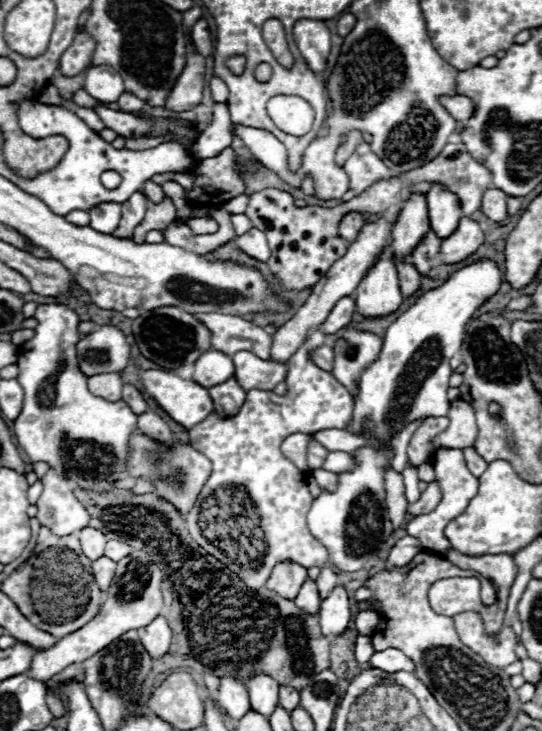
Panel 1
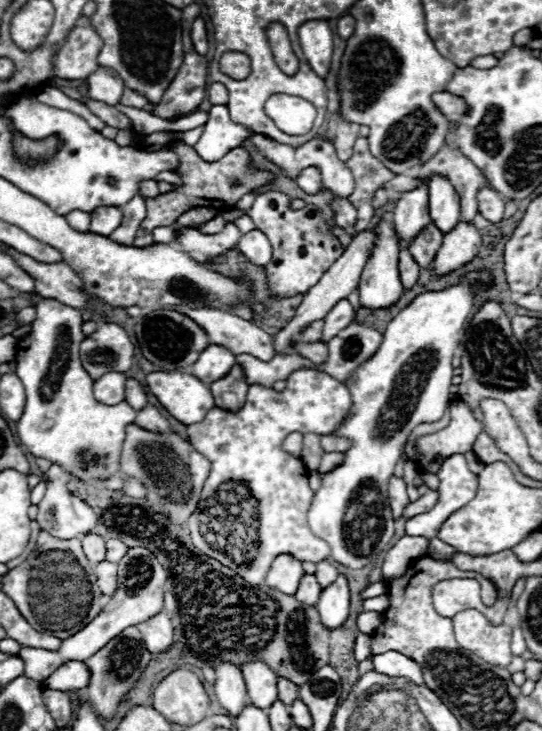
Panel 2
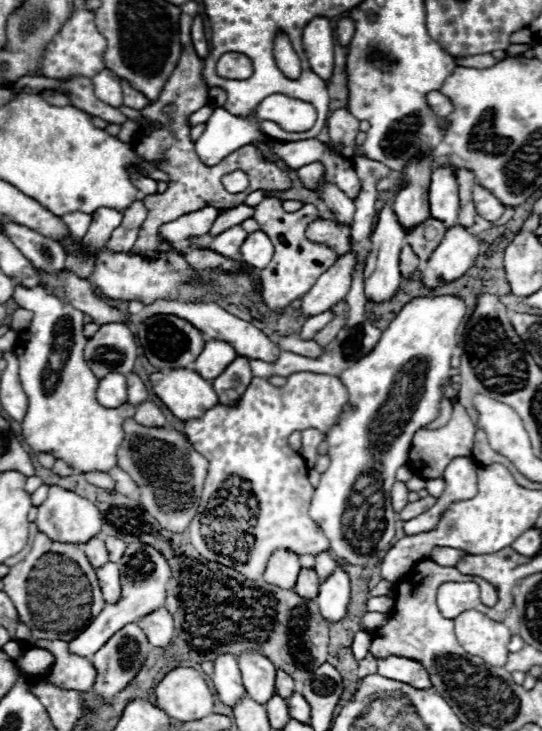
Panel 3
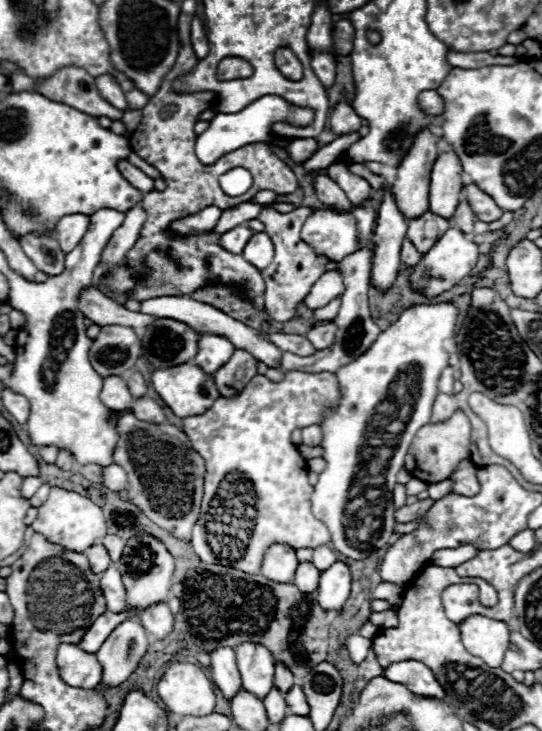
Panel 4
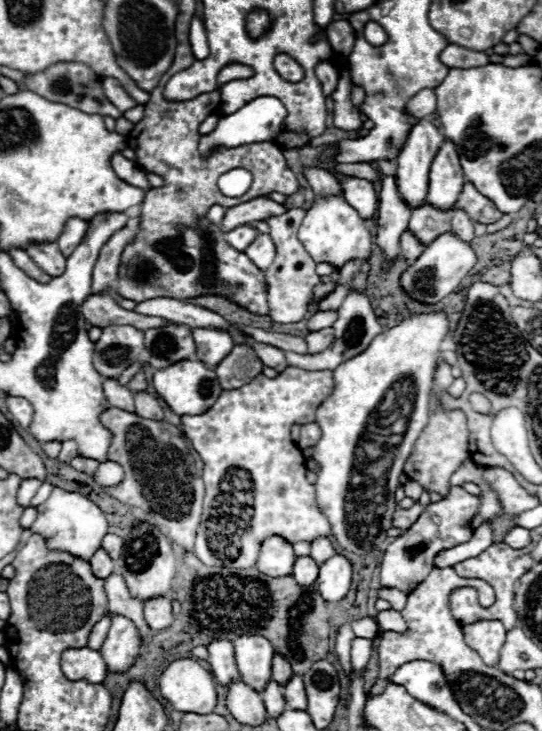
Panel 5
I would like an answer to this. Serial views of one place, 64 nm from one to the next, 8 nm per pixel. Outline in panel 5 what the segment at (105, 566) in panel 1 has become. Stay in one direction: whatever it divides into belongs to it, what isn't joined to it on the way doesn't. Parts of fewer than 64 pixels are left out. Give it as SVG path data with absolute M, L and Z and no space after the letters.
M110 574L104 580L104 586L106 586L106 594L108 594L108 610L130 618L136 624L142 640L150 642L152 630L144 620L144 610L140 606L140 600L130 596L130 590L128 590L124 578L120 574Z

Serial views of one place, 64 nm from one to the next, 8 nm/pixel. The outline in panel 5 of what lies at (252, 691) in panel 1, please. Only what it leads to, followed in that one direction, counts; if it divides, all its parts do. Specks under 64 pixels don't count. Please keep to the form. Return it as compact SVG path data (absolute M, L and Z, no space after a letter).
M242 634L234 640L234 656L242 678L262 692L272 676L274 648L270 640L260 634Z

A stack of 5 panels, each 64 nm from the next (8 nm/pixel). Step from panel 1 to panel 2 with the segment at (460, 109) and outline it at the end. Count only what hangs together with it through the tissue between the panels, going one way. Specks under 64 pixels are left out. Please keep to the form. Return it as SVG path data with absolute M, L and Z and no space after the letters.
M436 92L434 96L432 96L432 102L438 106L438 110L442 112L442 114L446 114L450 120L454 120L454 118L458 118L458 116L462 116L464 114L464 104L460 102L460 98L454 98L452 94L446 94L446 92Z

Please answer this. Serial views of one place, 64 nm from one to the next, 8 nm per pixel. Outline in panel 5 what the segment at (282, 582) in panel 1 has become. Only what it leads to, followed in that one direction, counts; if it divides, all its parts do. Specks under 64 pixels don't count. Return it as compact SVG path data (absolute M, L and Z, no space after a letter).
M270 536L262 542L260 554L256 558L256 568L268 576L286 576L294 566L294 550L292 544L280 536Z

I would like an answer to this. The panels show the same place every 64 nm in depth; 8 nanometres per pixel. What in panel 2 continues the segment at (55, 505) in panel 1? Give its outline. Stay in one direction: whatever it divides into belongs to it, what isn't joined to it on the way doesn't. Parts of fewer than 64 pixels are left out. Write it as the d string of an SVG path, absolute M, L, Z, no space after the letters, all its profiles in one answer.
M52 464L52 468L46 474L48 474L48 482L46 482L48 488L46 488L46 494L44 494L42 502L38 504L38 518L36 518L40 528L46 530L50 536L62 538L62 540L82 538L82 536L90 534L96 528L96 514L94 514L94 510L84 500L80 500L78 496L74 496L66 488L66 482L72 476L66 474L58 464Z

